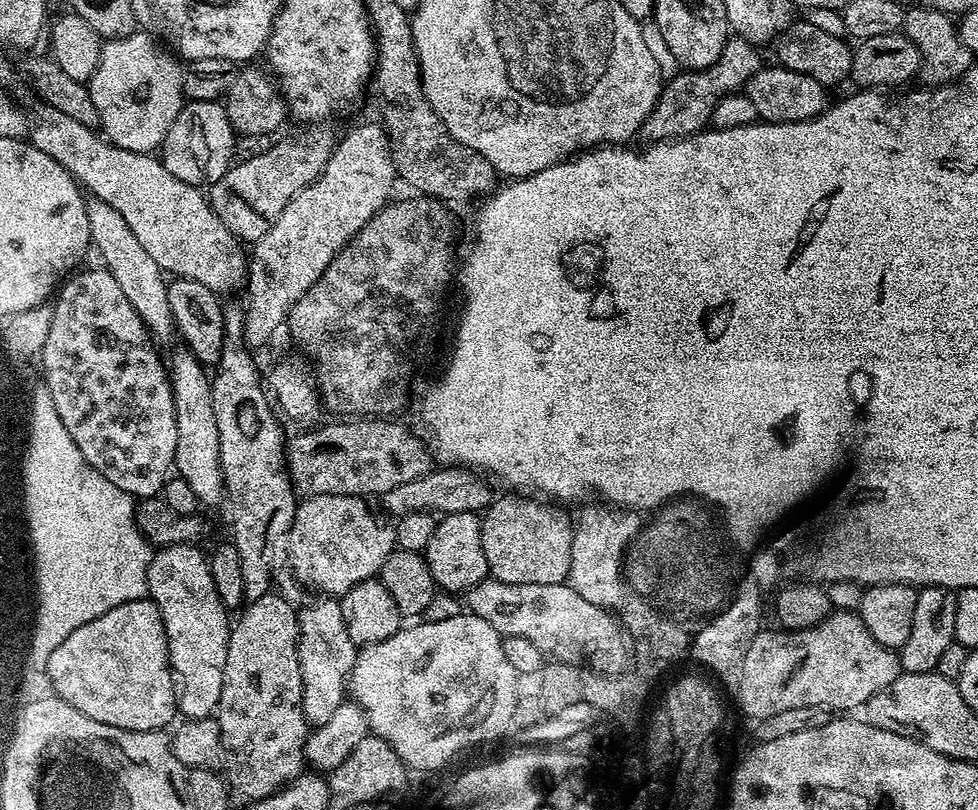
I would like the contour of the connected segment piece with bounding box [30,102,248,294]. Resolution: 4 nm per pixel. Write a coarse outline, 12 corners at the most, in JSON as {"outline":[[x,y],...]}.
{"outline":[[43,102],[30,142],[118,210],[161,272],[245,287],[241,241],[163,159]]}

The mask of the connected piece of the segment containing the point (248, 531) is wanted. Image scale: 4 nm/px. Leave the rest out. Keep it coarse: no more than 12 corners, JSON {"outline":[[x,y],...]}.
{"outline":[[240,303],[212,376],[231,543],[252,603],[298,496]]}

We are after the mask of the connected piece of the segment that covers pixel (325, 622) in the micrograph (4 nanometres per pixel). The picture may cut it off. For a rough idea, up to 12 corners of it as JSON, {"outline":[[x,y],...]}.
{"outline":[[339,599],[299,613],[302,710],[312,726],[346,702],[358,651]]}

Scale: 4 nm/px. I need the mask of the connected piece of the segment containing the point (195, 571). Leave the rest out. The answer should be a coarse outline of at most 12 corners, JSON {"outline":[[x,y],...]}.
{"outline":[[195,543],[153,551],[176,707],[220,707],[230,612]]}

